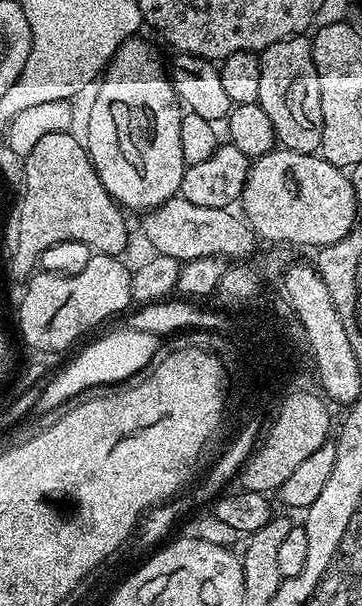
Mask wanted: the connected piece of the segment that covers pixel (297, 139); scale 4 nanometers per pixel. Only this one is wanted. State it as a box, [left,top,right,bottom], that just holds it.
[258,35,322,153]

